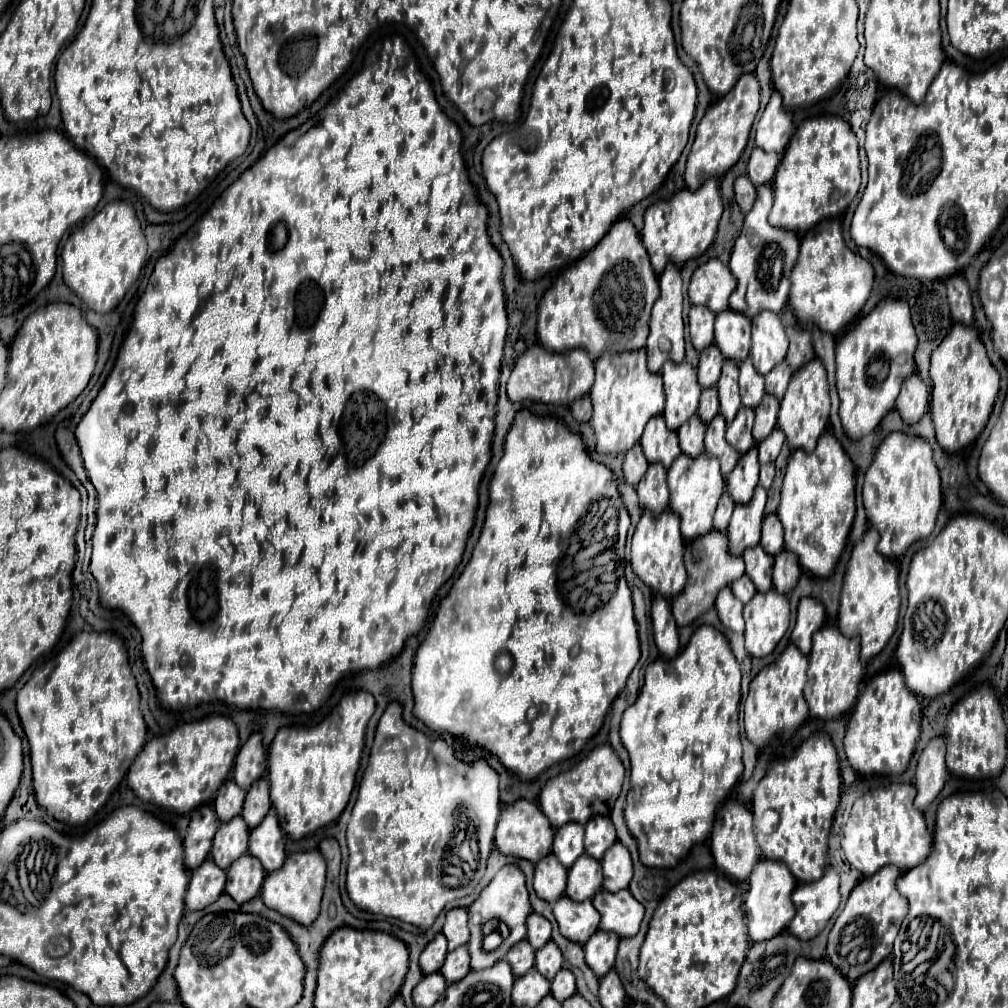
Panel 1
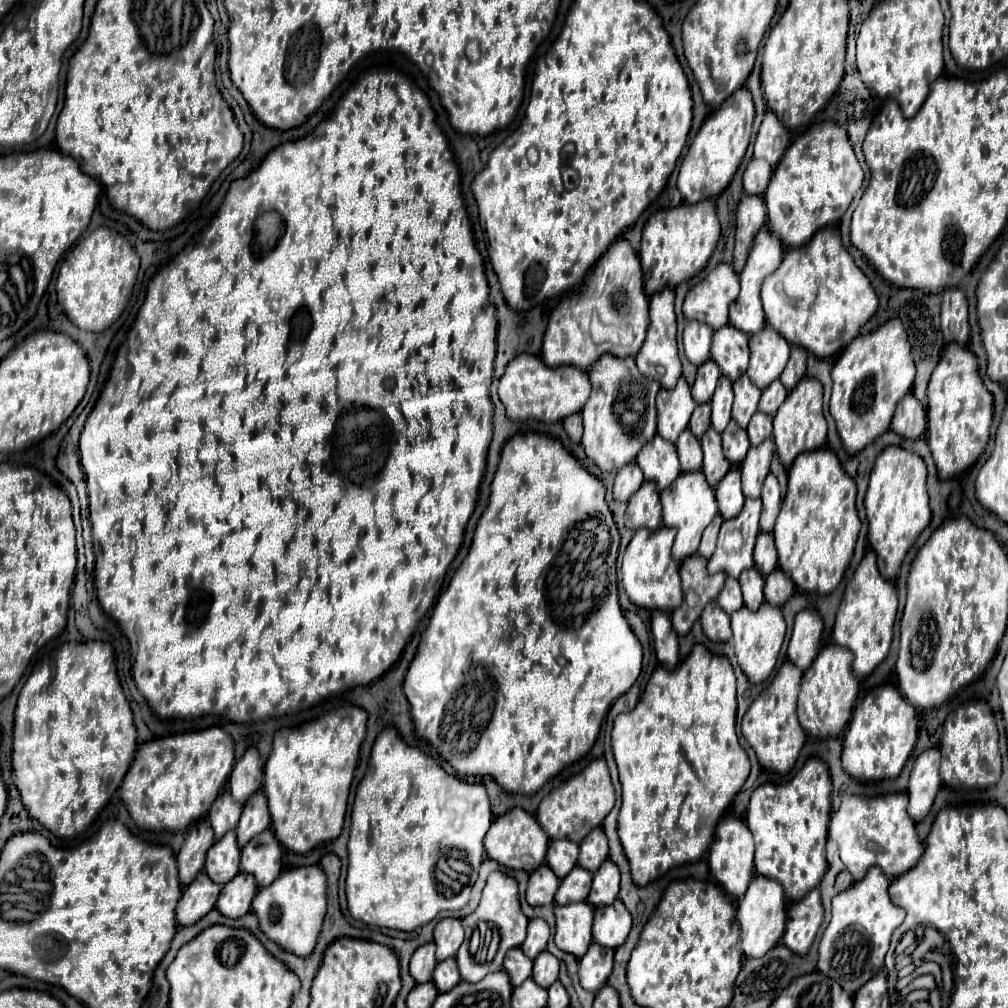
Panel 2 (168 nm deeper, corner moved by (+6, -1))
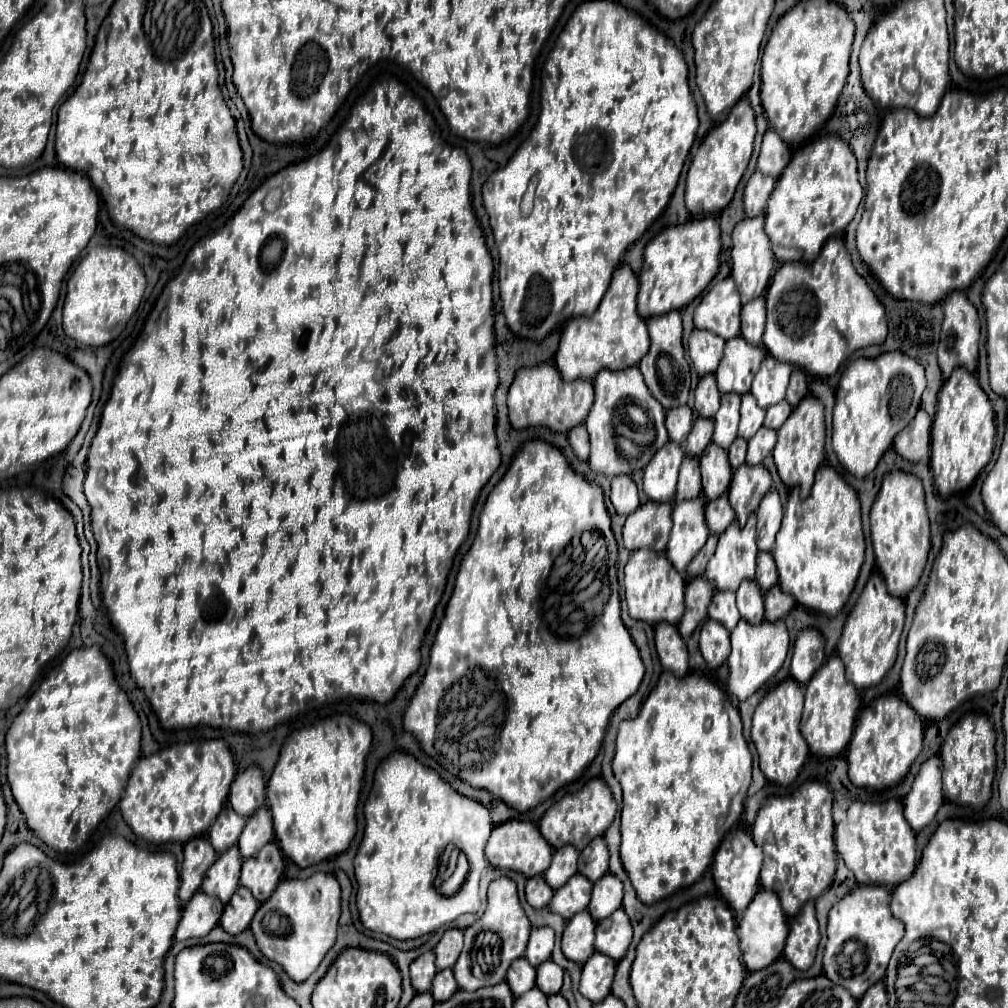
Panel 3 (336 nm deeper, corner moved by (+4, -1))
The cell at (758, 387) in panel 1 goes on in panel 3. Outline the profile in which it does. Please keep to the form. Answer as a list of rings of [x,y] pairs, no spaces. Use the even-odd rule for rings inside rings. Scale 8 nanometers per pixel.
[[[744,394],[742,396],[742,406],[740,406],[740,430],[738,436],[742,436],[744,440],[750,440],[764,422],[764,410],[756,404],[752,394]]]

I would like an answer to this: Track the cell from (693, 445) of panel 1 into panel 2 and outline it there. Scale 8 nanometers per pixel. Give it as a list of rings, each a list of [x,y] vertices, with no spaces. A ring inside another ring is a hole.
[[[688,428],[678,436],[676,448],[678,448],[678,456],[680,456],[680,468],[684,472],[700,468],[700,464],[702,464],[700,442],[696,436],[692,436],[692,432]]]

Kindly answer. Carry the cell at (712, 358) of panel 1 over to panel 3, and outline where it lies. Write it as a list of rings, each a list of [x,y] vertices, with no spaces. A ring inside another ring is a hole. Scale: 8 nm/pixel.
[[[704,376],[698,382],[696,388],[696,402],[694,408],[702,418],[714,418],[714,414],[718,412],[720,406],[720,392],[716,386],[716,378],[714,376]]]

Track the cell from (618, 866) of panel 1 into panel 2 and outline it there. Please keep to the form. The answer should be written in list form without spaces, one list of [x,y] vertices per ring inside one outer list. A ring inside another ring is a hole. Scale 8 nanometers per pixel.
[[[604,860],[604,864],[594,874],[594,884],[588,902],[592,906],[612,904],[618,898],[618,890],[620,890],[620,870],[610,860]]]

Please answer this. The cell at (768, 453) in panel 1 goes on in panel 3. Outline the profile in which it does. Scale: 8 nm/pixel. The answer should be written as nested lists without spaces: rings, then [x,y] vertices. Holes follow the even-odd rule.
[[[764,464],[760,466],[742,466],[734,470],[732,482],[728,488],[730,506],[736,512],[738,524],[744,524],[752,512],[756,512],[762,496],[772,488],[772,478]]]

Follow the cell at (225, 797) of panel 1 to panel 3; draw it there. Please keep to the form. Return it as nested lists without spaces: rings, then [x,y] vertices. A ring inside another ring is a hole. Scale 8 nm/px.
[[[226,806],[208,832],[208,840],[210,840],[212,848],[218,854],[222,854],[222,852],[226,852],[226,848],[232,848],[234,844],[238,844],[238,836],[242,834],[244,824],[246,824],[246,820],[242,816],[238,816],[230,806]]]

